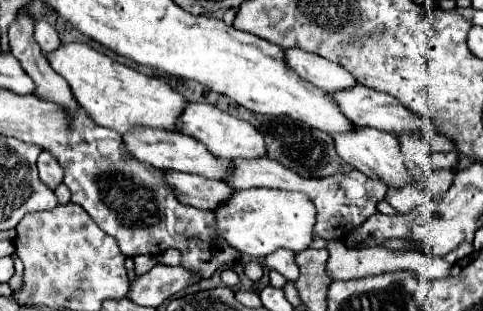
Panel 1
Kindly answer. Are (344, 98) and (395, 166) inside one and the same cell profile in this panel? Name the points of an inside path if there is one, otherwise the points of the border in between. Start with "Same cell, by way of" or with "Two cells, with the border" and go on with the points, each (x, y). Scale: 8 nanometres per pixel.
Two cells, with the border (352, 125), (372, 127), (375, 129), (379, 129), (379, 131), (384, 131), (385, 133), (394, 134), (394, 136), (396, 136)

